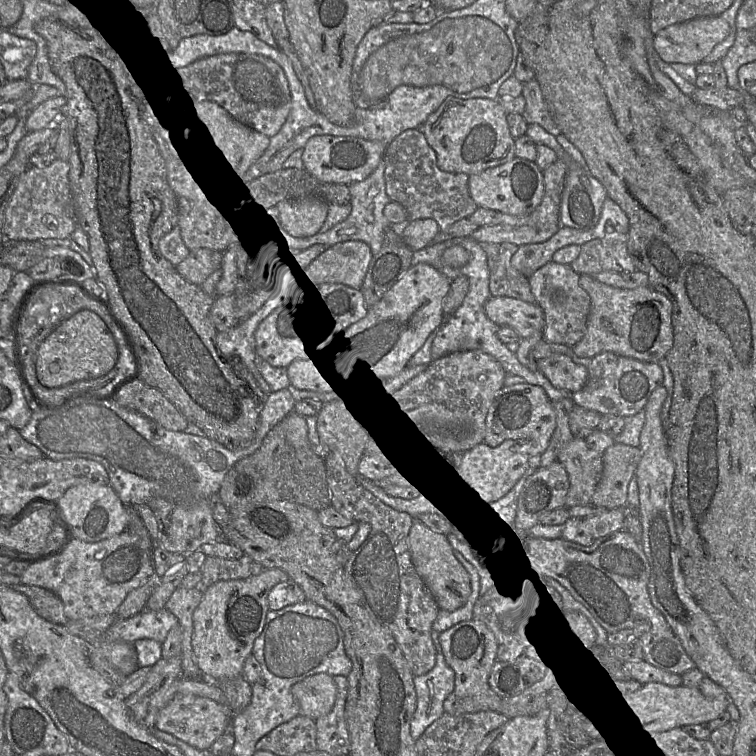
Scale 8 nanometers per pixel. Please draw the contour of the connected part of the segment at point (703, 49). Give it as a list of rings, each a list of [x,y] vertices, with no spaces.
[[[706,16],[678,22],[660,30],[654,40],[655,49],[668,64],[697,65],[730,33],[730,26],[721,16]]]

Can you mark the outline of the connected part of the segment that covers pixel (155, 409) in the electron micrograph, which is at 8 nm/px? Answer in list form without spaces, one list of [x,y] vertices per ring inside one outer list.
[[[137,376],[120,385],[113,400],[120,406],[150,418],[167,430],[184,431],[188,424],[186,418],[159,390]]]

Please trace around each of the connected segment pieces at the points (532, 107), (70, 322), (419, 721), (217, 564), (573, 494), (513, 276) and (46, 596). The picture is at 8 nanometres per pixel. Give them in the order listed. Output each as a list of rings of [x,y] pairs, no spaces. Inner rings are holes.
[[[536,79],[523,84],[522,96],[526,100],[525,111],[521,114],[528,124],[538,124],[553,136],[562,134],[562,131],[553,120],[540,85]]]
[[[82,309],[58,325],[39,345],[35,371],[43,386],[58,388],[106,375],[117,358],[118,348],[106,324],[95,312]]]
[[[435,630],[431,633],[437,650],[435,665],[430,671],[413,677],[416,709],[410,722],[410,734],[415,741],[444,713],[443,703],[455,686],[455,672],[445,661],[440,633]]]
[[[244,554],[239,559],[223,559],[207,556],[202,567],[201,588],[221,580],[245,579],[263,571],[261,564]]]
[[[573,438],[559,451],[558,461],[569,477],[566,508],[589,505],[601,479],[603,454],[590,449],[582,438]]]
[[[499,244],[499,259],[494,272],[490,273],[489,289],[493,297],[511,297],[527,303],[536,303],[529,286],[529,278],[511,265],[511,257],[518,245]]]
[[[24,584],[11,587],[25,594],[36,613],[45,620],[58,625],[65,625],[68,621],[62,601],[52,591]]]

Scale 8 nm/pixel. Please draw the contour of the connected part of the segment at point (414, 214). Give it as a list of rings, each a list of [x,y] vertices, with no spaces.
[[[411,128],[400,133],[387,145],[384,161],[386,193],[391,201],[405,208],[407,220],[431,218],[438,223],[440,231],[445,231],[478,208],[469,193],[469,175],[441,170],[437,165],[436,152],[421,128]]]

